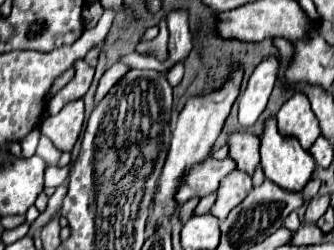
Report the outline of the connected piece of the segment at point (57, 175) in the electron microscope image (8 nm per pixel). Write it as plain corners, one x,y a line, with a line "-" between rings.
70,162
62,168
48,166
44,173
45,188
57,188
57,186
63,184
69,177
70,168
72,165
73,163

